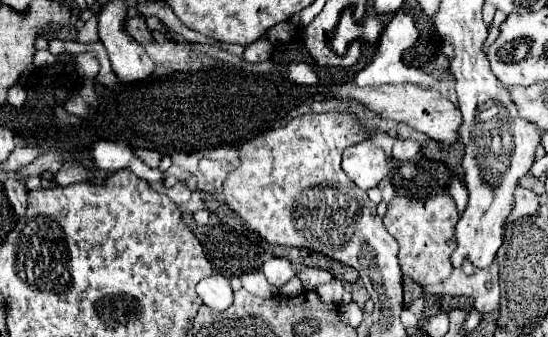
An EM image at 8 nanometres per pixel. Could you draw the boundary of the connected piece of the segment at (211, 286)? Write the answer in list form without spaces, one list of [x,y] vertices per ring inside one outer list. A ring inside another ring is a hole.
[[[211,275],[197,283],[197,295],[213,311],[225,311],[233,303],[231,283],[223,275]]]

